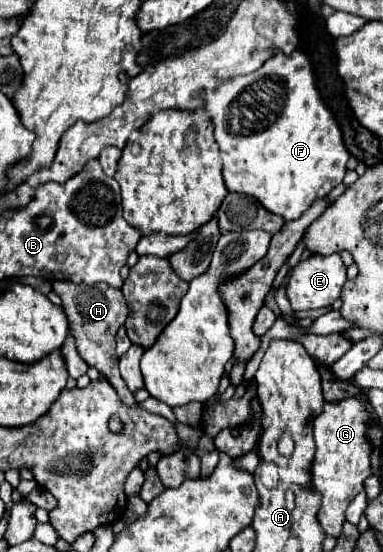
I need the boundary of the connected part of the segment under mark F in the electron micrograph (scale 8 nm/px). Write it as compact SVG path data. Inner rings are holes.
M274 50L276 54L273 54L257 72L251 72L249 76L237 76L233 80L227 80L227 82L207 82L205 84L205 110L213 116L213 124L215 124L215 140L219 144L219 150L221 150L221 158L223 158L223 178L225 178L225 186L231 190L231 192L241 192L241 194L251 194L255 196L269 212L273 214L279 214L283 216L285 222L291 222L291 220L297 220L315 200L321 200L325 198L337 184L343 182L343 176L347 172L345 164L349 160L349 152L345 148L345 142L343 142L343 132L341 132L341 126L335 118L335 114L327 108L327 104L323 102L321 98L321 92L317 90L317 84L315 84L315 74L313 74L313 68L311 68L311 62L309 58L299 52L299 50L293 50L289 56L283 54L281 50Z

